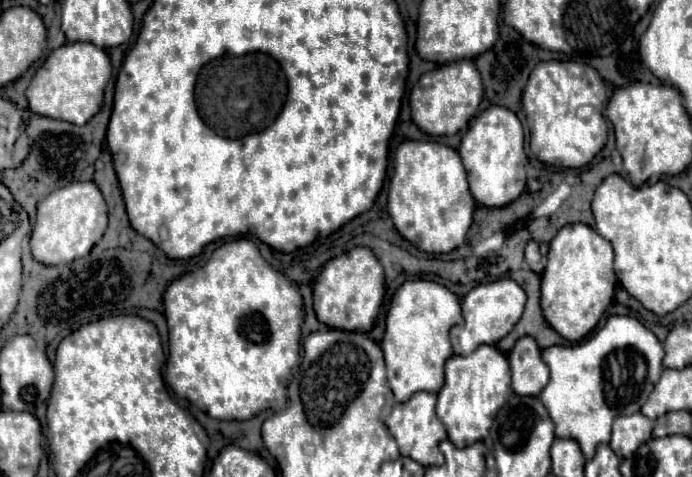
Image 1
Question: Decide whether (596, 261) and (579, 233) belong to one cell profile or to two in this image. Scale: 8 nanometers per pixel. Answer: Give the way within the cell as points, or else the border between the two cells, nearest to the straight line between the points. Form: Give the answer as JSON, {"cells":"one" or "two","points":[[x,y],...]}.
{"cells":"one","points":[[587,249]]}

